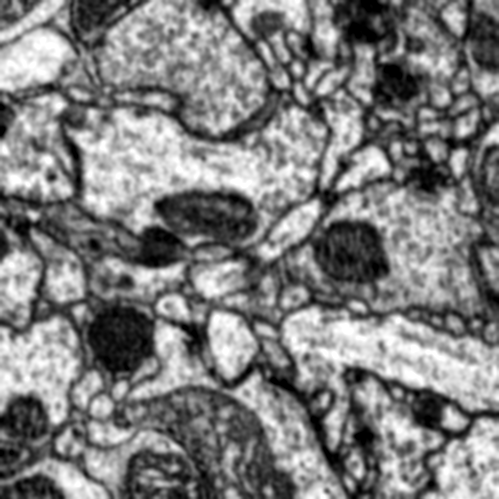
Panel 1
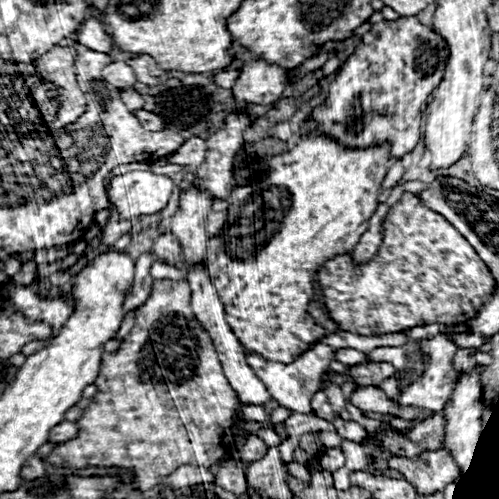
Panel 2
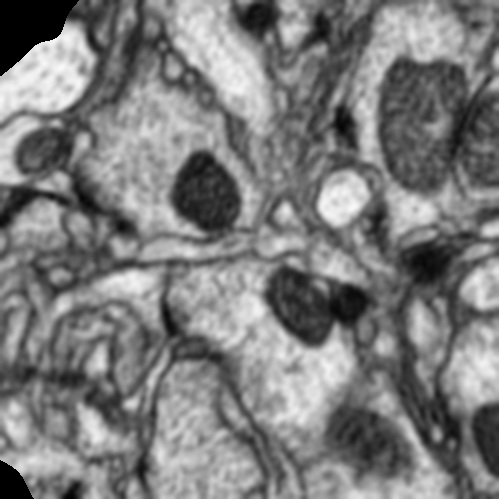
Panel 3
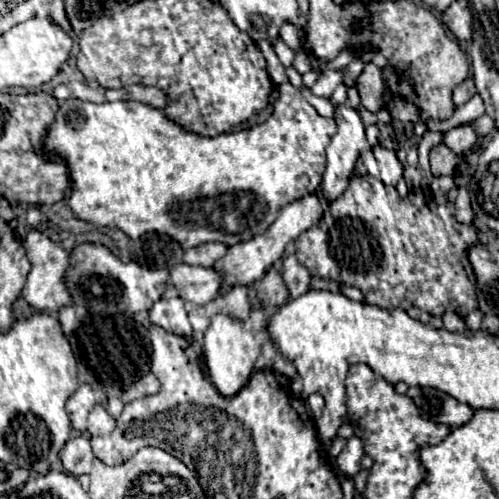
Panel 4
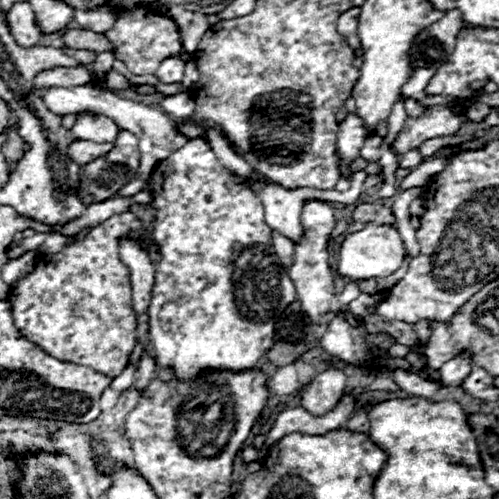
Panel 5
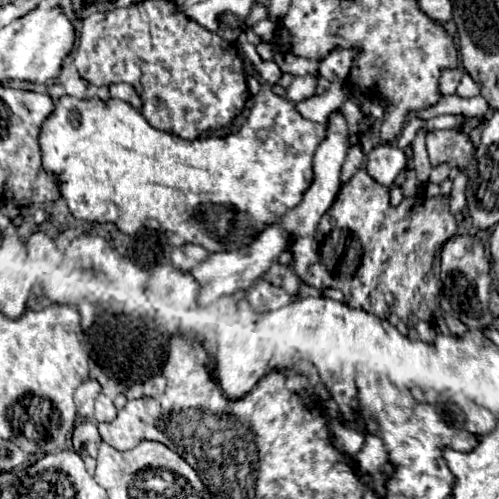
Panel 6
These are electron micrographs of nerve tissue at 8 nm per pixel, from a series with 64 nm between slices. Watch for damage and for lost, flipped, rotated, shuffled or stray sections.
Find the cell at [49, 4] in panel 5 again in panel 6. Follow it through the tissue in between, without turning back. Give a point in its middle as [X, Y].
[436, 3]

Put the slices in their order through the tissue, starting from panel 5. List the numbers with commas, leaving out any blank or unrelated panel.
5, 3, 2, 1, 4, 6

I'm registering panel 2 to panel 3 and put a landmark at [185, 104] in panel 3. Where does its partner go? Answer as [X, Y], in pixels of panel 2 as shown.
[98, 408]

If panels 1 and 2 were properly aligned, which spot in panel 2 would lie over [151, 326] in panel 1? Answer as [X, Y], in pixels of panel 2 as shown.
[181, 133]

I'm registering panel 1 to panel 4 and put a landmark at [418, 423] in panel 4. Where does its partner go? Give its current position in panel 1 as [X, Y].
[417, 428]

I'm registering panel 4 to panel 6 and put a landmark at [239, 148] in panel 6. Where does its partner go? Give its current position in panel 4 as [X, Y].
[264, 139]

